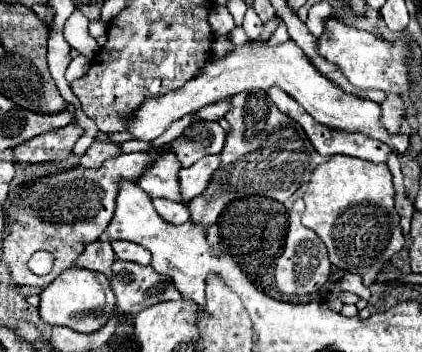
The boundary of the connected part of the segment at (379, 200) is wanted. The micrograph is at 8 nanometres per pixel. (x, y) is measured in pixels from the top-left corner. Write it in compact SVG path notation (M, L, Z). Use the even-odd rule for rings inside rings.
M332 155L326 163L318 165L312 171L308 189L304 193L306 211L302 215L302 223L316 231L318 237L326 243L330 263L346 273L356 273L362 277L364 285L372 285L394 253L404 247L404 235L398 225L398 213L394 209L394 183L392 173L386 163L362 161L346 155Z

